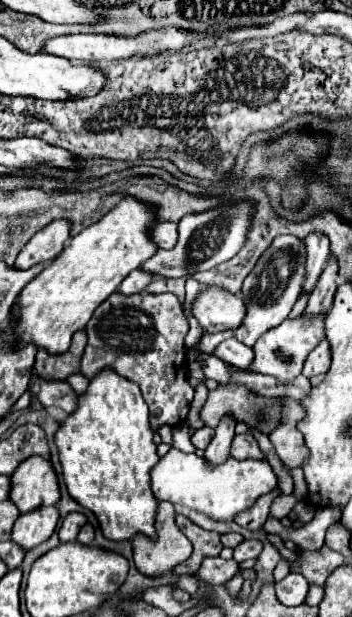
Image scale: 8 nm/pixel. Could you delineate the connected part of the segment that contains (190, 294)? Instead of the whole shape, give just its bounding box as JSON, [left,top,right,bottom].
[183,278,203,316]

